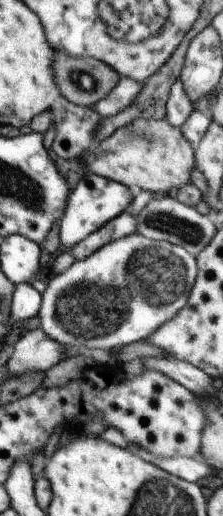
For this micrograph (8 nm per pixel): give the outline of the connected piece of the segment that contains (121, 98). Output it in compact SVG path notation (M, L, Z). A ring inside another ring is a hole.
M120 77L120 82L112 88L112 92L104 100L96 102L93 109L103 118L118 116L130 104L134 104L136 96L142 92L142 86L144 86L144 82L136 82L131 78Z

